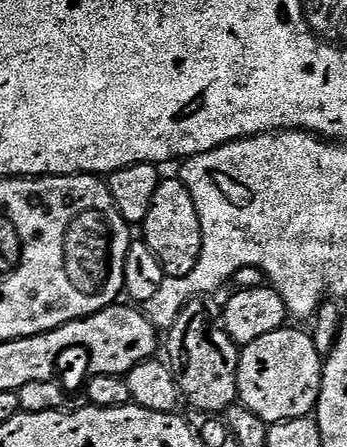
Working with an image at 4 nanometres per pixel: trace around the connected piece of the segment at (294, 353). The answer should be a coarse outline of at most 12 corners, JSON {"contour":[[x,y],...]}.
{"contour":[[284,327],[242,346],[238,400],[268,426],[309,417],[324,358]]}

